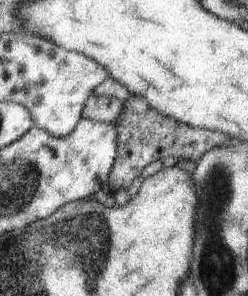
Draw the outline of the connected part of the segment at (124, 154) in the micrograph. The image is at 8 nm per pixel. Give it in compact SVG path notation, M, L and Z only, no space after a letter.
M131 95L123 103L121 117L117 117L115 127L117 127L117 157L106 184L111 193L129 189L133 178L140 175L141 171L153 161L163 161L170 156L181 159L181 155L185 155L185 159L201 159L209 149L229 145L232 139L226 133L191 127L174 120L173 117L161 115L151 107L145 97L135 95Z

